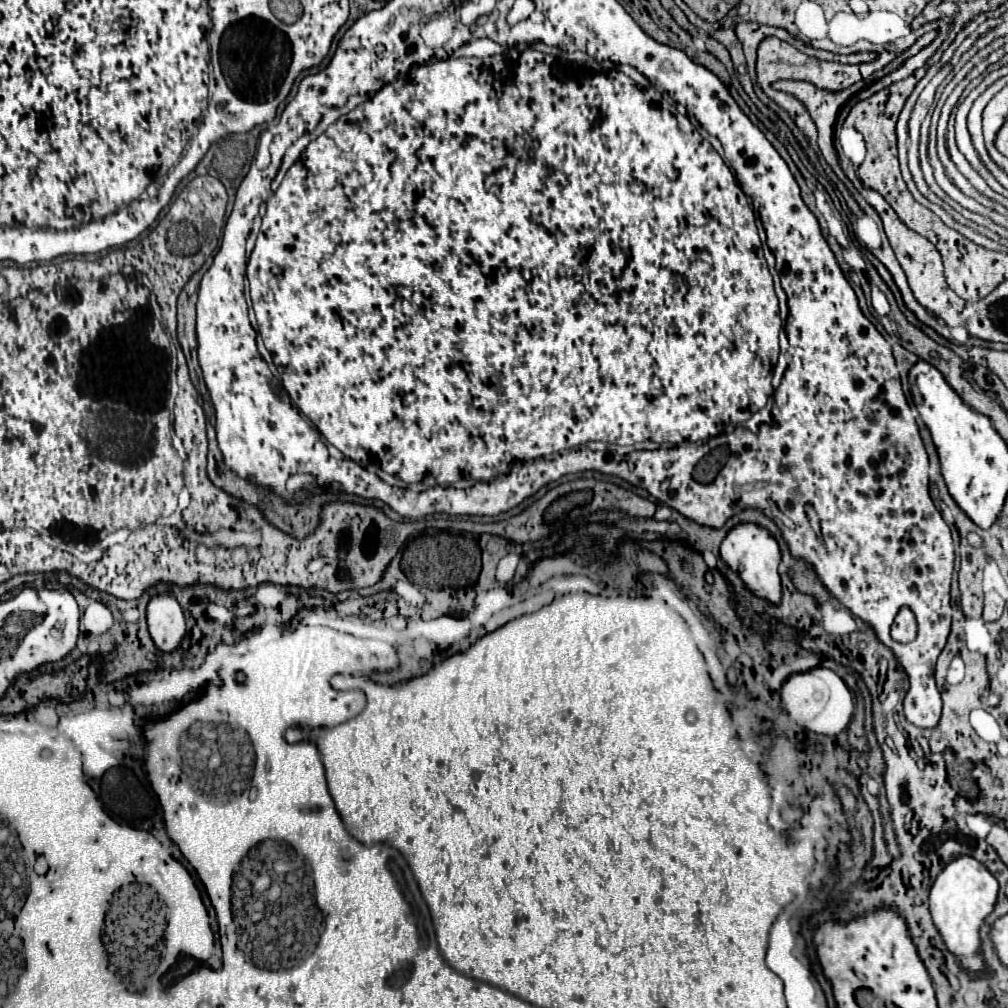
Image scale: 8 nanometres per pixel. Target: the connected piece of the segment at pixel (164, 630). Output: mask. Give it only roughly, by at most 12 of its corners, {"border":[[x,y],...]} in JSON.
{"border":[[168,596],[148,602],[148,628],[160,652],[176,652],[184,614]]}

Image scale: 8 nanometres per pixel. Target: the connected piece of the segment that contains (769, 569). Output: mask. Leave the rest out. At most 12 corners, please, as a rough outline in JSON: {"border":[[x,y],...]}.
{"border":[[754,524],[728,532],[724,564],[760,600],[780,604],[780,550]]}

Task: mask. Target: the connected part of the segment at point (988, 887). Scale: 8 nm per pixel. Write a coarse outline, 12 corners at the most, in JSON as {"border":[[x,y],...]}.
{"border":[[968,854],[952,858],[930,890],[948,950],[984,970],[978,928],[994,910],[996,878]]}

